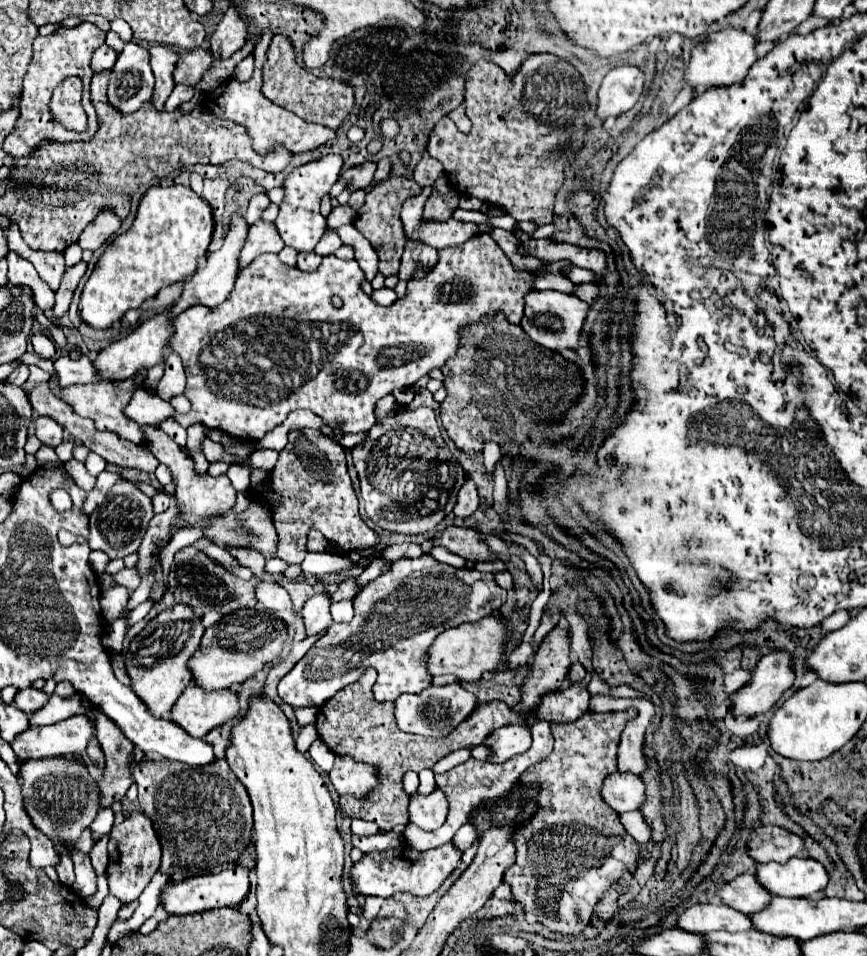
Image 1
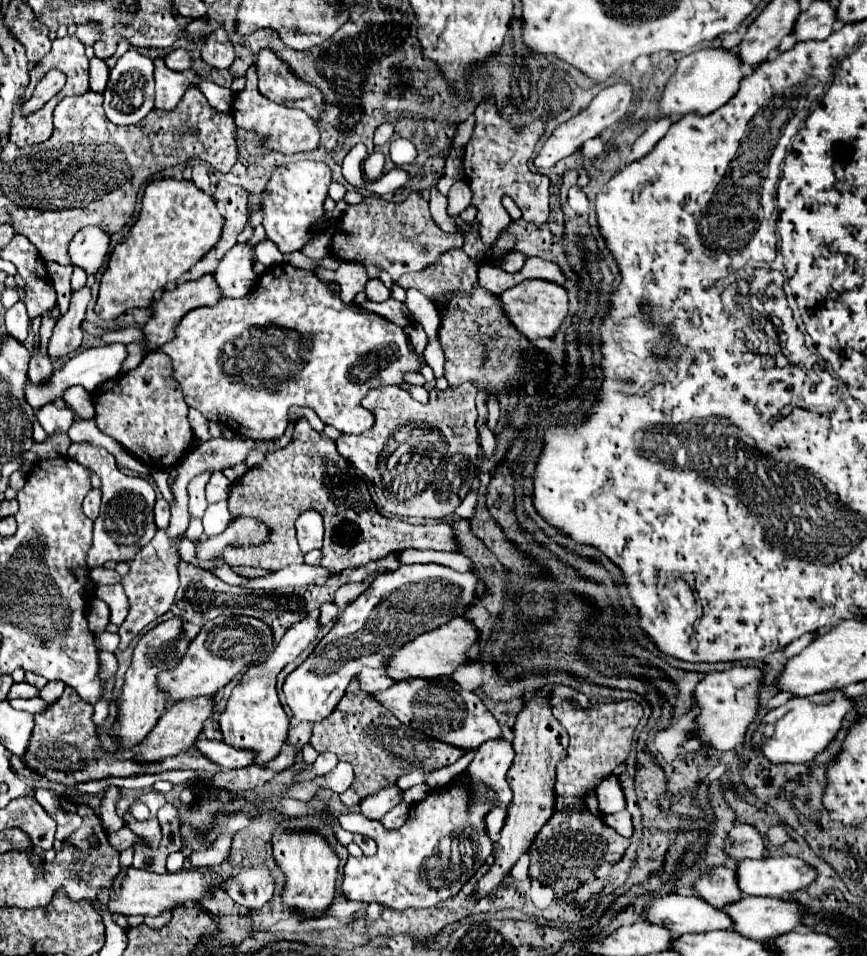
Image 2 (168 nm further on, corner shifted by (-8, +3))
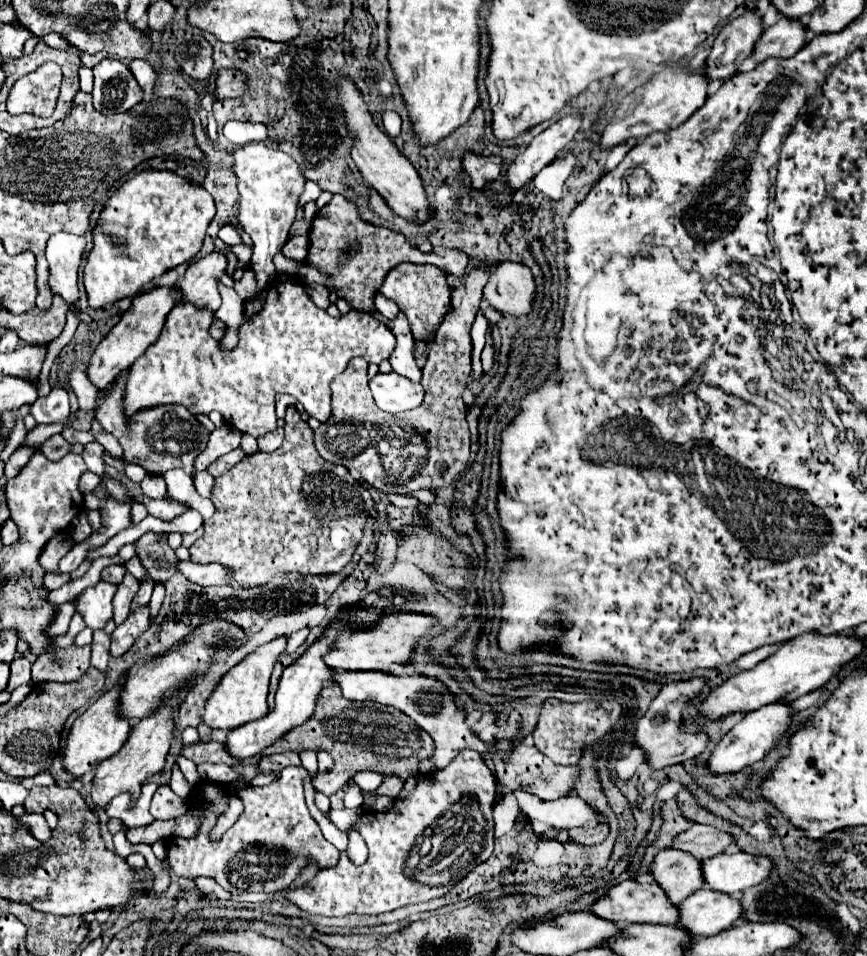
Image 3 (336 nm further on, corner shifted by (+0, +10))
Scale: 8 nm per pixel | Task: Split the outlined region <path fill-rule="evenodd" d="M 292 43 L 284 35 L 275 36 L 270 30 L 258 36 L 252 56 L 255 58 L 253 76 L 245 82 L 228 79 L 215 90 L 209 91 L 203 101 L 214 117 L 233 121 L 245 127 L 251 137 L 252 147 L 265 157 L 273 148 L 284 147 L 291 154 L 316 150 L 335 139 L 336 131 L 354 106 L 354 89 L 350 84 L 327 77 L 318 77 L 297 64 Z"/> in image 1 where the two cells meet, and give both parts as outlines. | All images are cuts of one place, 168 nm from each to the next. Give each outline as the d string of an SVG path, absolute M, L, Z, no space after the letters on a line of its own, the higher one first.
M268 30L258 36L255 49L252 56L255 58L253 76L245 82L228 79L221 85L215 87L215 90L209 91L203 101L206 109L213 113L214 117L222 118L226 121L233 121L245 127L247 134L251 137L252 147L257 154L265 157L271 153L273 148L284 147L291 154L301 154L308 150L316 150L322 144L335 139L336 130L331 130L320 124L304 122L297 114L290 110L285 110L281 106L276 106L273 101L265 98L261 93L262 68L267 58L267 49L274 34Z
M284 35L273 36L262 68L261 93L276 106L297 114L304 122L338 130L354 106L354 89L350 84L327 77L318 77L297 64L292 43Z

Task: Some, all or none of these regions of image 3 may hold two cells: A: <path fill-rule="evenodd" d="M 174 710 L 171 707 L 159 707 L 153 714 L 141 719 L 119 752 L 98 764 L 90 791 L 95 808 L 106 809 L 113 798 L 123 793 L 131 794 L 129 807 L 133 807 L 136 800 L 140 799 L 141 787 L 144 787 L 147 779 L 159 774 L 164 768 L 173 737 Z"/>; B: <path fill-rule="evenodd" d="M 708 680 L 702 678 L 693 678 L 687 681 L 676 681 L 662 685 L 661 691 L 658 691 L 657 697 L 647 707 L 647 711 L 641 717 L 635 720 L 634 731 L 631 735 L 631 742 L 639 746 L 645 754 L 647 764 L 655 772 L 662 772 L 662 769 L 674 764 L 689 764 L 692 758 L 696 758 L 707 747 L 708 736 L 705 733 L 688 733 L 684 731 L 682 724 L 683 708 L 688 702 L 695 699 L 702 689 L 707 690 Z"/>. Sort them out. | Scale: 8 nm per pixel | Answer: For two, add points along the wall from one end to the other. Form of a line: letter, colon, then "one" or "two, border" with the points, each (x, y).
A: one
B: one

